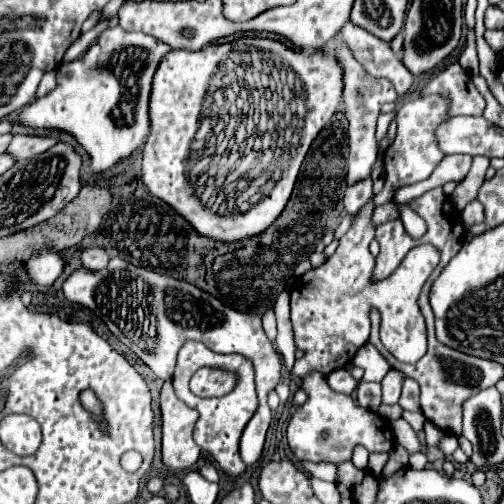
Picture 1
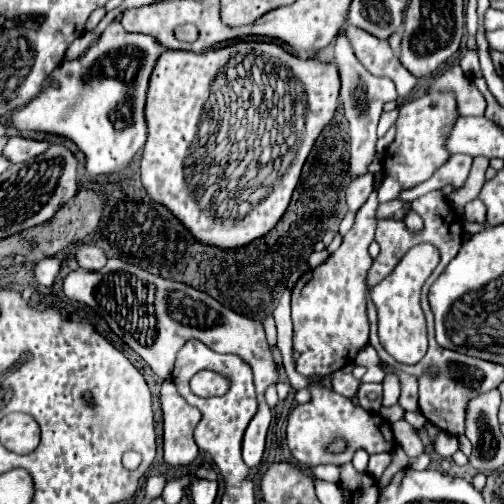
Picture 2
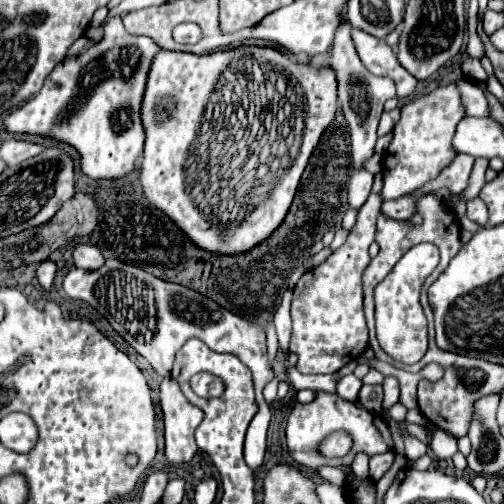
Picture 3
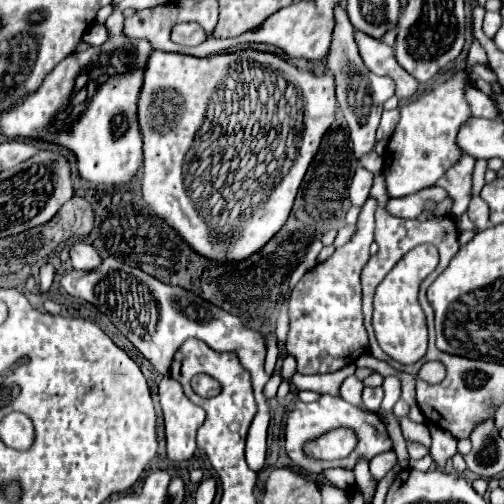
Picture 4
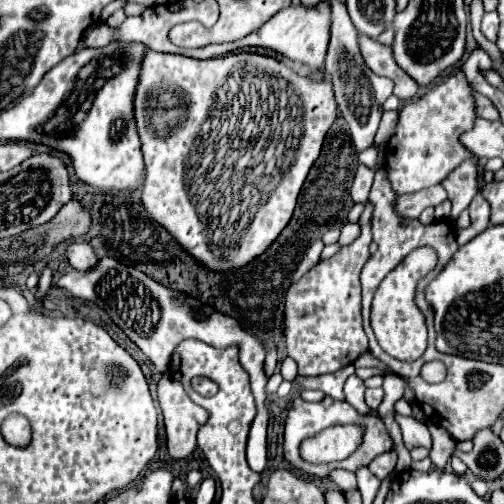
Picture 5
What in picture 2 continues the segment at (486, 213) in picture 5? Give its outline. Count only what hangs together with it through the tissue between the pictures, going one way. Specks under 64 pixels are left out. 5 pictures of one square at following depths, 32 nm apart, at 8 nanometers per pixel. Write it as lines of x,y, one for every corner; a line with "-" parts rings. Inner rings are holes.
478,198
466,204
464,220
466,222
484,222
486,220
486,208
484,208
484,204

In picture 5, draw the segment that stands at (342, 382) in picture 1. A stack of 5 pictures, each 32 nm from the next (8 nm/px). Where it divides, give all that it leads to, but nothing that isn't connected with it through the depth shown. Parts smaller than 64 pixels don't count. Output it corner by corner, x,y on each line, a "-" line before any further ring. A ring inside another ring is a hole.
356,374
348,376
348,380
344,382
344,396
346,400
362,414
368,414
370,408
364,404
365,385
363,380
360,380

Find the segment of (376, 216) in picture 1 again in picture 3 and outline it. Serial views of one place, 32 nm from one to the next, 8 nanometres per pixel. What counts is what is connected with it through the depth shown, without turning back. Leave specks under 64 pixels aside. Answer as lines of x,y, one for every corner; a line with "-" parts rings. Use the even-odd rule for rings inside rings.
402,196
402,198
396,198
396,200
388,200
388,202
382,202
380,212
384,216
388,216
388,218
408,220
416,212
416,200
418,198
408,198
408,196

